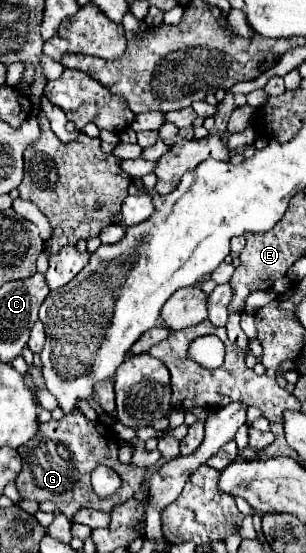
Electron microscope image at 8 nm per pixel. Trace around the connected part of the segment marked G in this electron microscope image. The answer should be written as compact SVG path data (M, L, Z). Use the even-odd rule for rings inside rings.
M78 408L72 414L66 414L60 422L50 420L46 424L40 424L36 438L18 448L18 454L22 458L22 472L16 478L20 496L36 502L50 500L68 520L72 520L80 508L112 512L114 506L120 506L138 490L142 490L146 476L144 468L134 468L130 464L124 466L118 462L116 442L118 438L110 426L104 426L100 420L88 420ZM96 466L108 466L122 478L122 486L110 498L100 498L92 490L90 474Z

